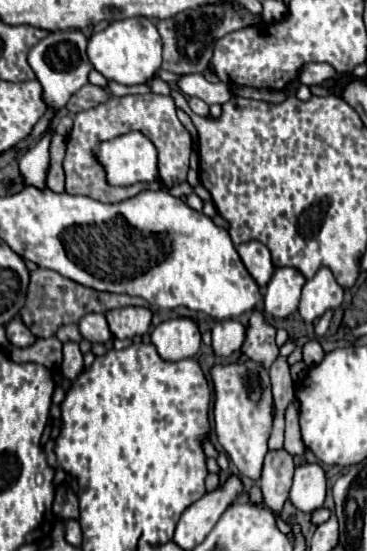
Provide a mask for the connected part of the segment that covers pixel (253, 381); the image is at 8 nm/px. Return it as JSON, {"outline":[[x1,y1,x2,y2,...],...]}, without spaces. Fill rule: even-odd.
{"outline":[[229,363,215,365,211,369,211,379,215,387,215,431,221,447,229,455,231,463,241,471,241,475,255,481,261,479,263,459,267,455,267,439,273,425,273,395,269,371,255,363]]}

